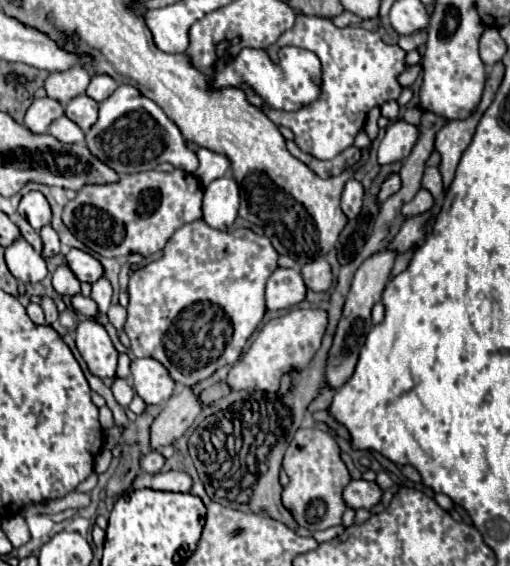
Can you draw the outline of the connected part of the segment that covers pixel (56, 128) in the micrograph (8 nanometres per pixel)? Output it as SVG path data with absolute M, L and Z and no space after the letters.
M66 115L56 119L48 127L48 133L60 139L62 143L84 143L84 131L74 121L70 121Z

